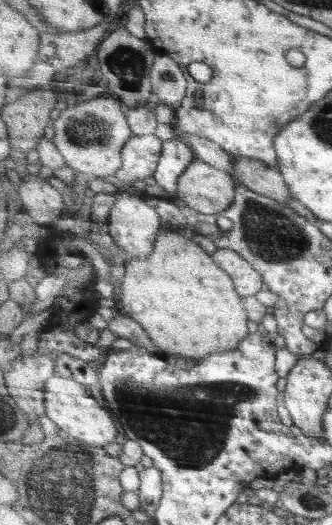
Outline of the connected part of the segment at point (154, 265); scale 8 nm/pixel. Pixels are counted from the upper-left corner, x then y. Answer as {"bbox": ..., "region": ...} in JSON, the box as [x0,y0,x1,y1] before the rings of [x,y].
{"bbox":[121,231,251,360],"region":[[[163,231],[155,251],[148,258],[132,259],[125,266],[121,312],[141,322],[162,352],[173,353],[186,360],[200,360],[215,352],[237,349],[250,334],[248,324],[251,317],[231,273],[226,272],[198,242],[186,238],[181,232]]]}

